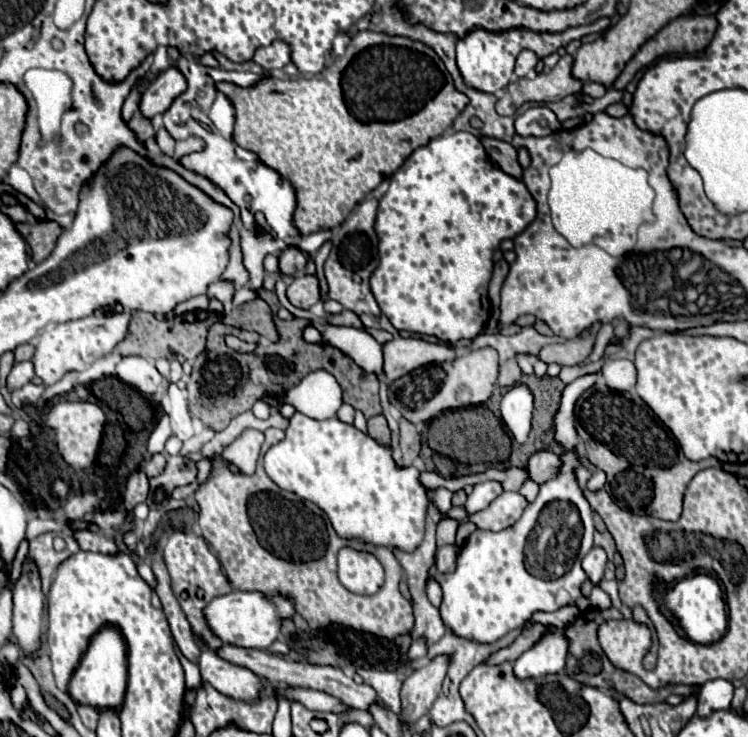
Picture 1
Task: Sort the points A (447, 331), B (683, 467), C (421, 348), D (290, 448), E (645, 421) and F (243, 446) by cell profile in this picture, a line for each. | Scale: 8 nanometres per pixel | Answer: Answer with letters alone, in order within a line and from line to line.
A
B E
C
D
F

